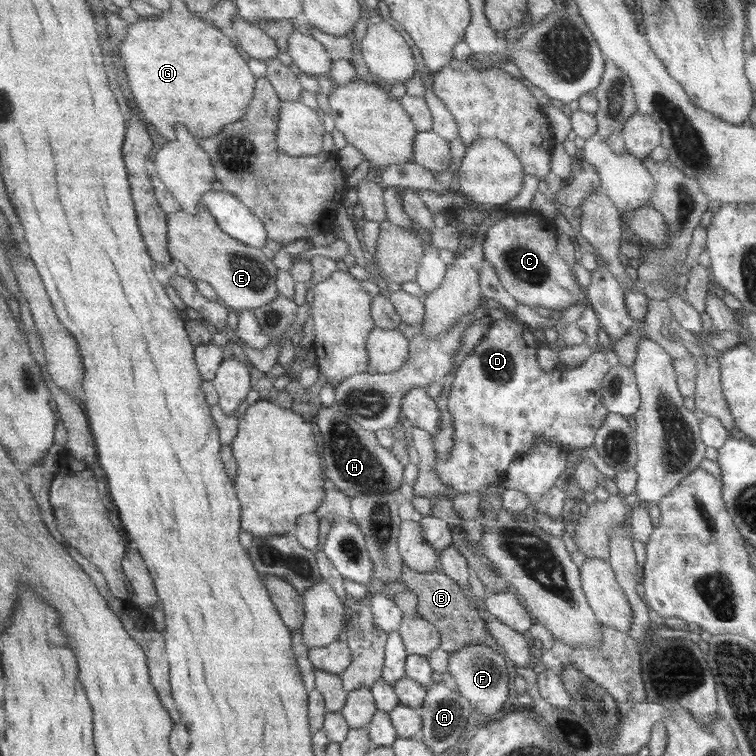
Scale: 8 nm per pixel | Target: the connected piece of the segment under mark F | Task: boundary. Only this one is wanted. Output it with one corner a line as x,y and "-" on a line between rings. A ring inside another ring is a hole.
468,644
461,650
450,655
449,674
451,674
451,683
457,690
466,696
473,704
475,710
482,715
491,717
503,710
505,702
509,700
509,668
507,660
503,658
503,653
495,650
486,644

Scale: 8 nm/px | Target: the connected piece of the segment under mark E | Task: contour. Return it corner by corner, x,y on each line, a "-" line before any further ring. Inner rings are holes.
202,206
197,214
183,210
168,213
172,258
181,261
193,278
207,282
215,290
218,300
231,310
241,312
271,304
280,295
274,260
267,258
259,248
227,234
211,211

